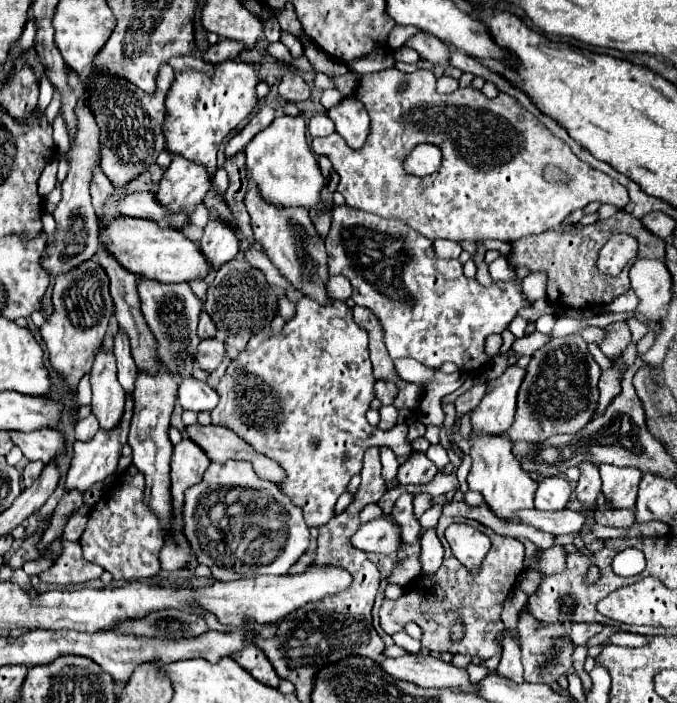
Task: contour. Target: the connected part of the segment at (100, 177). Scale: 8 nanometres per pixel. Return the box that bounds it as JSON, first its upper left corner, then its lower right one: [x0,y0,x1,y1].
[90,167,114,213]

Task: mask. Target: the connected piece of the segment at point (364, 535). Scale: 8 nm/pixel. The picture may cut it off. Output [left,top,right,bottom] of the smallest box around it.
[350,519,402,555]

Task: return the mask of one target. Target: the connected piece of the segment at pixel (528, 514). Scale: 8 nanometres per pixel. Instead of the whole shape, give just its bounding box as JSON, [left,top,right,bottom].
[520,509,586,535]

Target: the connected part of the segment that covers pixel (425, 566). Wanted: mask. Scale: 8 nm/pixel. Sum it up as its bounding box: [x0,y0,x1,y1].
[420,529,444,575]

